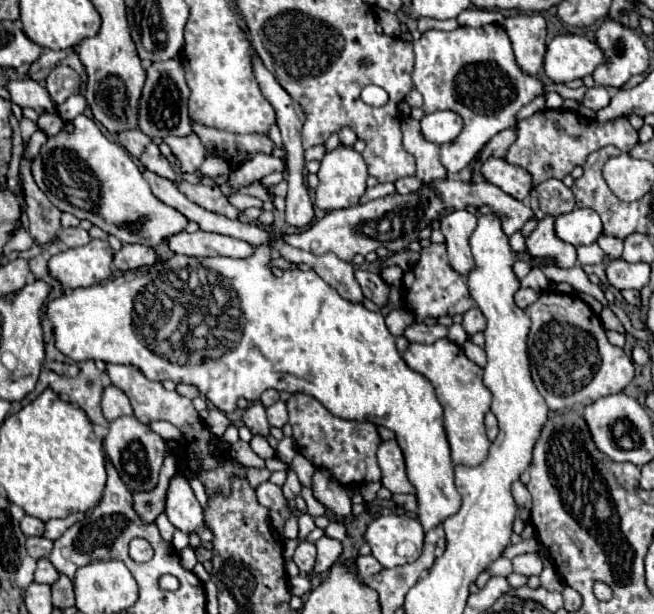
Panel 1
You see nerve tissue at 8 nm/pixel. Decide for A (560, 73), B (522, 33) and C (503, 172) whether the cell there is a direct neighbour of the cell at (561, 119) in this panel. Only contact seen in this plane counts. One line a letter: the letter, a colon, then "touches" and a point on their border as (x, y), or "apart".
A: apart
B: apart
C: touches (523, 169)

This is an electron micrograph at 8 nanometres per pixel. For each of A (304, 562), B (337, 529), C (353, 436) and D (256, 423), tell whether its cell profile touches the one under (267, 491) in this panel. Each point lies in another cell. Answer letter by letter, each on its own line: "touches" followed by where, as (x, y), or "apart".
A: apart
B: apart
C: apart
D: apart

